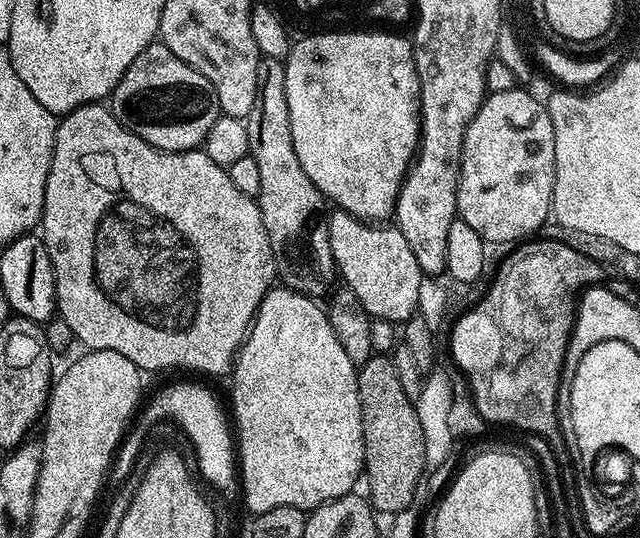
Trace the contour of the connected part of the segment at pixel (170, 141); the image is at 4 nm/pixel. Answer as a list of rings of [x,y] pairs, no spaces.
[[[160,43],[148,45],[139,59],[127,67],[112,91],[111,108],[125,129],[151,143],[151,147],[168,153],[204,146],[211,123],[222,116],[219,99],[208,79]]]

